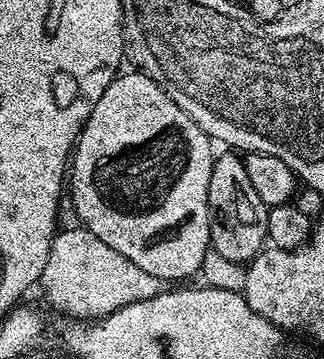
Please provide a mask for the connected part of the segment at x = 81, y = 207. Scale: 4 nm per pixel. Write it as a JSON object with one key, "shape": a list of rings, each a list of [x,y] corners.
{"shape":[[[122,72],[111,82],[107,91],[103,91],[99,103],[95,103],[95,111],[91,111],[87,123],[81,128],[81,133],[77,136],[77,144],[73,146],[71,164],[67,170],[67,193],[68,196],[69,193],[73,196],[73,209],[77,212],[78,219],[81,220],[78,222],[87,231],[91,231],[91,235],[95,235],[95,239],[103,239],[103,243],[107,243],[107,247],[119,251],[119,255],[127,255],[127,259],[131,259],[131,263],[135,263],[135,267],[143,267],[143,271],[147,271],[147,275],[155,275],[162,283],[185,283],[188,282],[185,281],[188,277],[196,278],[200,274],[203,259],[211,251],[207,187],[211,183],[215,145],[199,127],[199,123],[195,123],[195,119],[191,119],[191,115],[187,115],[187,111],[183,111],[183,107],[176,105],[165,94],[159,83],[152,81],[146,73],[132,72]]]}

